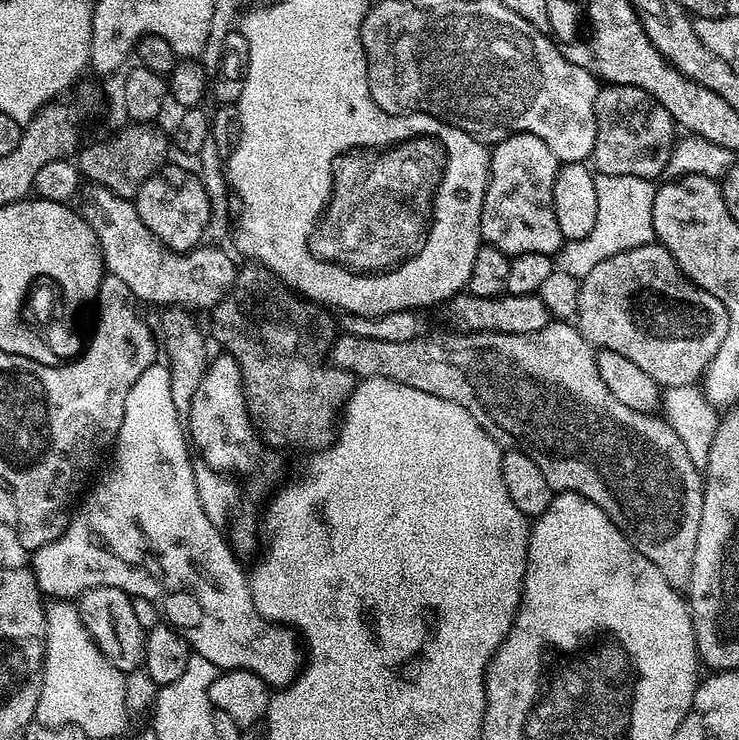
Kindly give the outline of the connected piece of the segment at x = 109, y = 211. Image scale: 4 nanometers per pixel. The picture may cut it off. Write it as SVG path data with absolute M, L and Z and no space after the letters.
M85 183L78 193L78 211L98 238L107 275L122 278L137 301L211 310L231 290L238 264L222 249L197 246L185 254L164 247L150 226L142 222L135 203L106 190L106 186Z

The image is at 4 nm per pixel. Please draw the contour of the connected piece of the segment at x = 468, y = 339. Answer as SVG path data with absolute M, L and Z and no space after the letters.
M549 322L545 328L534 334L506 334L505 332L465 332L463 334L448 334L452 336L431 336L425 334L418 340L410 342L382 342L382 338L358 338L340 334L332 344L330 360L337 368L348 371L356 378L366 380L389 380L398 382L402 386L410 386L414 390L422 390L426 394L434 394L443 400L454 402L462 406L490 434L496 443L508 450L525 452L529 458L542 470L553 493L576 492L582 498L594 502L618 526L618 530L632 544L637 552L641 552L654 566L658 566L658 574L670 582L670 586L677 590L683 589L690 578L690 570L694 566L694 546L698 546L698 522L702 522L702 498L704 497L704 482L701 469L690 462L690 454L686 454L686 446L678 439L678 434L668 425L667 419L650 412L630 410L610 394L609 387L602 378L600 367L596 365L597 353L591 344L584 339L584 335L572 322Z

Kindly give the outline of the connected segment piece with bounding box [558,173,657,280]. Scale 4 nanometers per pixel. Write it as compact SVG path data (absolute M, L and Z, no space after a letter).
M597 173L595 190L597 191L597 221L594 222L593 230L586 239L565 241L558 253L559 271L572 274L579 280L606 258L655 241L653 202L657 185L653 181L638 178L636 175Z

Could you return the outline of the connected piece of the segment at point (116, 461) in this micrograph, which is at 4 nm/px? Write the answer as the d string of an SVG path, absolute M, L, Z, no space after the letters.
M157 362L146 366L146 370L142 370L138 382L134 382L134 386L130 386L130 394L126 394L126 414L122 414L122 426L118 430L114 447L111 449L111 452L113 451L112 461L109 462L108 469L104 473L102 473L103 471L99 473L99 476L101 475L100 481L96 485L94 485L95 483L91 485L91 488L93 487L92 493L90 493L90 488L87 495L79 501L78 507L71 513L68 529L54 542L37 548L31 553L30 571L34 574L41 593L45 597L52 596L48 598L55 598L56 600L79 597L81 592L88 588L97 588L97 586L114 586L118 590L127 592L133 598L137 596L146 598L146 602L154 602L154 606L160 610L161 617L186 638L186 642L190 645L193 653L202 658L207 658L209 662L214 662L214 666L218 670L229 668L250 670L254 674L258 674L258 678L265 680L269 689L285 688L287 684L295 682L296 677L300 674L302 667L301 641L293 629L282 624L273 624L272 621L264 619L257 612L252 601L252 585L246 575L246 568L243 568L236 561L238 559L237 553L229 544L226 536L224 540L223 534L220 533L221 529L214 522L210 522L206 510L202 510L202 502L198 498L198 486L196 485L196 469L193 461L188 461L190 440L186 435L185 425L182 423L181 409L180 412L176 409L176 400L172 397L172 391L174 391L174 385L167 363Z

